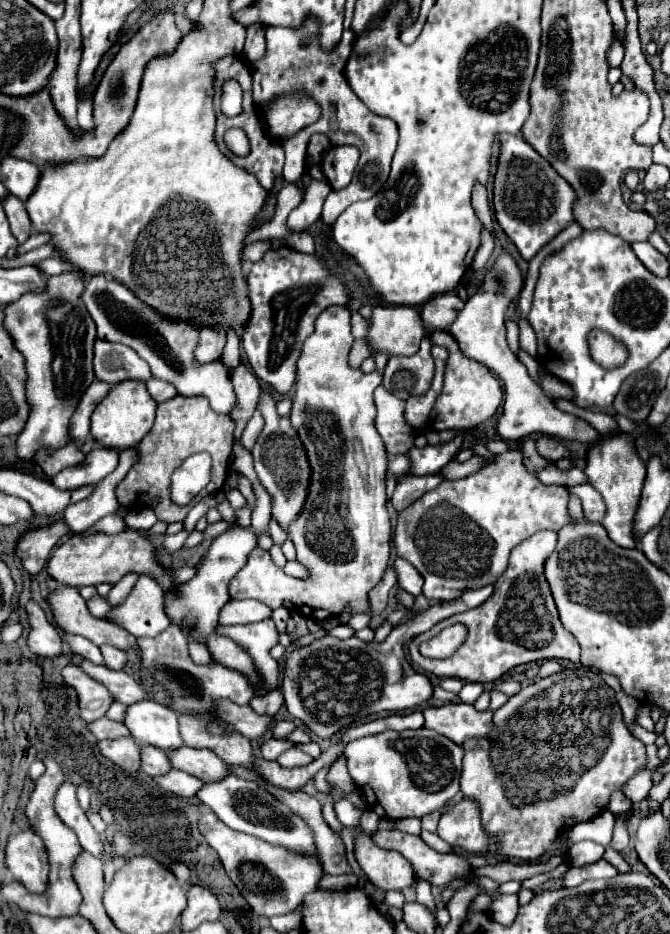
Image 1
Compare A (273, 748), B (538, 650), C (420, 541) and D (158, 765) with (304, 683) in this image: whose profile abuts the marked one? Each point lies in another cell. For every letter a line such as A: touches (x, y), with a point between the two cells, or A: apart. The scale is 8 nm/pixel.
A: apart
B: touches (456, 614)
C: touches (463, 592)
D: apart

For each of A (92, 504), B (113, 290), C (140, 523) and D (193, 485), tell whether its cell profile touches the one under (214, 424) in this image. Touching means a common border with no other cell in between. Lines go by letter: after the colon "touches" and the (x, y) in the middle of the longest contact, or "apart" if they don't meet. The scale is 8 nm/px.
A: touches (125, 475)
B: touches (207, 400)
C: touches (138, 508)
D: touches (186, 458)

